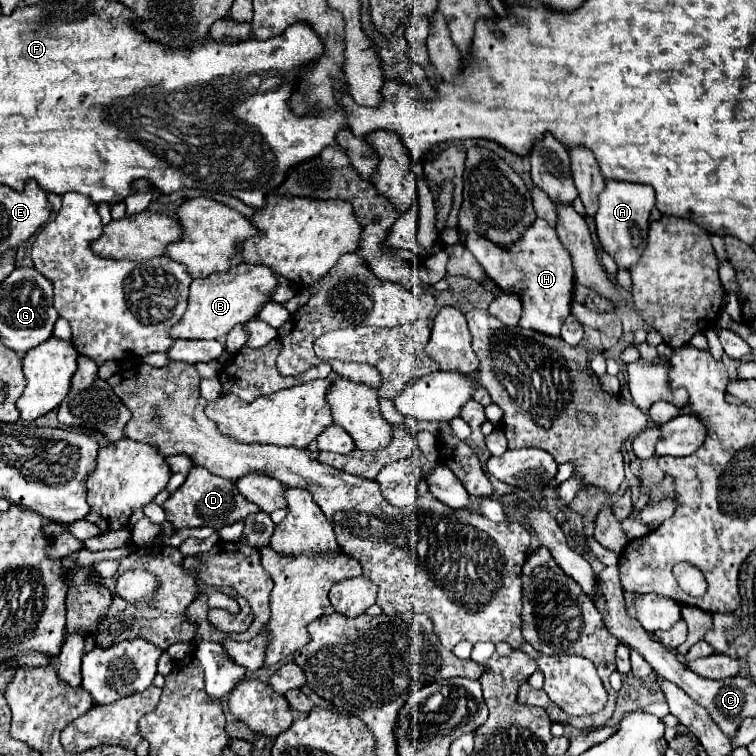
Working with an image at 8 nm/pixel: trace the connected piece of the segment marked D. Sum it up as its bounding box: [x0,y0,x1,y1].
[164,466,260,528]

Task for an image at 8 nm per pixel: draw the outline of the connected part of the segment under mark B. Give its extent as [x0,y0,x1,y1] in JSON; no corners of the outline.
[170,264,278,340]

